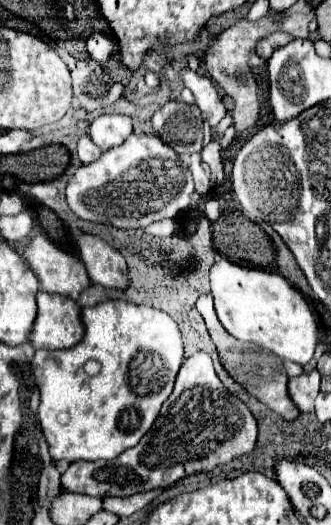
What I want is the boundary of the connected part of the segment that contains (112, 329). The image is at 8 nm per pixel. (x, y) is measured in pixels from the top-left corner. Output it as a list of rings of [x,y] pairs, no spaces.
[[[104,301],[82,309],[86,333],[76,347],[36,351],[32,373],[40,391],[38,419],[54,461],[116,459],[152,427],[184,361],[176,321],[146,305]]]

